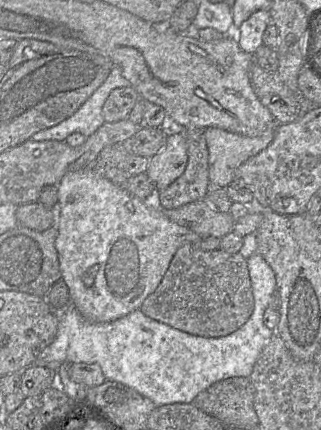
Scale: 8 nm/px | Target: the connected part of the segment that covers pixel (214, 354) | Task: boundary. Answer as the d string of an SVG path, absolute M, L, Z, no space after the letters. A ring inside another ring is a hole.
M255 253L247 258L247 266L249 271L249 277L251 282L252 294L254 298L254 308L249 317L249 319L237 330L229 335L222 337L202 337L197 335L192 335L178 329L172 328L171 326L156 321L144 313L141 310L135 310L126 316L123 316L115 321L106 323L97 323L85 319L77 309L72 305L70 308L66 309L64 312L58 313L58 332L54 341L43 351L43 358L38 357L32 365L35 366L59 366L60 364L74 364L74 363L96 363L100 366L102 373L106 380L115 381L121 383L129 388L134 389L140 395L150 399L156 406L172 404L172 403L193 403L196 395L208 388L215 382L225 380L231 377L248 377L250 376L253 365L255 364L259 354L261 353L264 346L270 341L274 335L274 331L267 328L263 322L263 314L267 309L268 305L272 300L274 291L276 290L276 277L272 268L267 264L264 258L259 254Z

